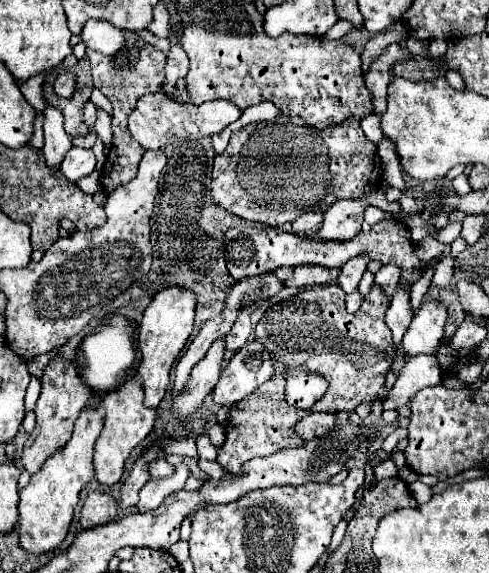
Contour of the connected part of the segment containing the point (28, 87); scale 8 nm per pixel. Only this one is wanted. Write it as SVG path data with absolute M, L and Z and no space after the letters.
M36 75L24 83L20 83L20 91L22 95L26 97L26 101L38 111L38 113L44 113L46 105L44 105L44 99L42 99L42 79L44 75Z

